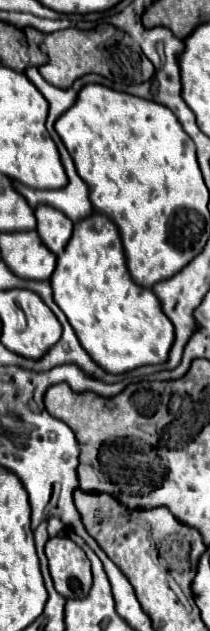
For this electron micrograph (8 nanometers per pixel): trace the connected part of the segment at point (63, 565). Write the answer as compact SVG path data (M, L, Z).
M66 536L46 542L46 556L54 588L64 598L86 598L92 588L90 560L84 550Z

